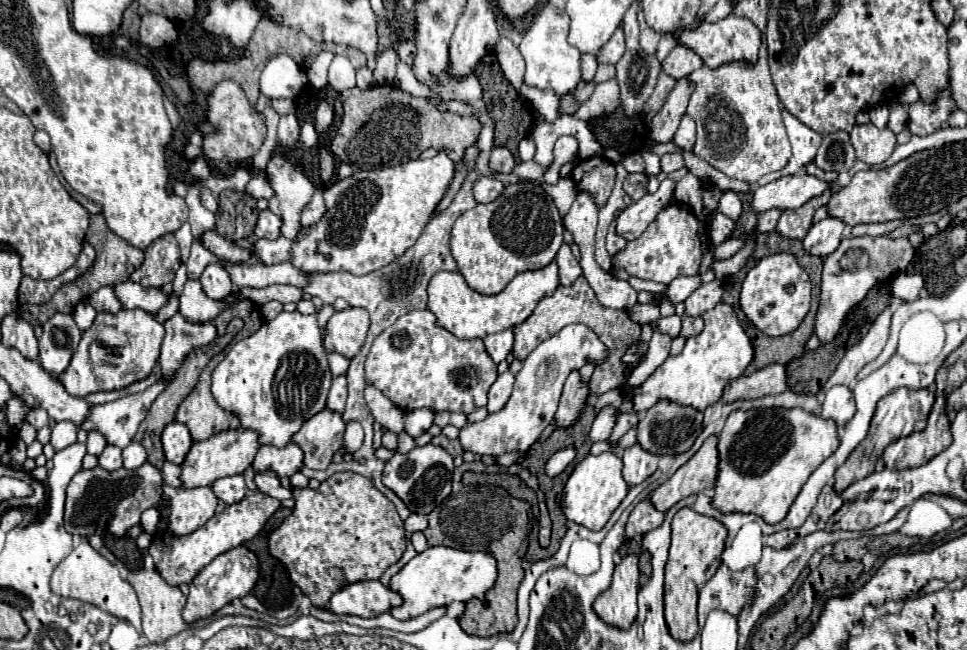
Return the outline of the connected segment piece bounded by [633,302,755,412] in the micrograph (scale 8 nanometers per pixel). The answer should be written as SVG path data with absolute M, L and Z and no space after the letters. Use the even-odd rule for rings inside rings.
M723 302L717 304L713 310L709 310L709 312L703 314L703 320L705 320L703 332L697 334L697 336L687 338L685 348L683 348L683 352L679 356L669 356L639 388L633 390L635 392L633 404L635 404L637 412L649 410L659 400L671 400L671 402L677 402L677 404L683 404L683 406L693 406L695 410L703 412L707 406L715 404L721 398L723 388L727 386L727 382L733 380L733 378L737 378L737 376L741 376L745 372L745 368L751 364L751 360L755 358L753 344L751 344L749 336L745 334L745 330L741 328L735 310L729 304L723 304Z

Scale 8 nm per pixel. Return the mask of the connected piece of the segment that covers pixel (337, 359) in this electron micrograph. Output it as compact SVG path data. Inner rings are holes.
M327 352L327 362L329 362L329 370L333 376L341 376L349 368L349 360L341 354L335 354L335 352Z

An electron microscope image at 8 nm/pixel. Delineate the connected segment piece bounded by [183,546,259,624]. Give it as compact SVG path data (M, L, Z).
M237 546L237 548L233 548L233 550L225 552L225 554L219 554L189 584L191 592L187 596L187 604L185 604L185 610L183 610L183 620L191 624L195 620L213 616L217 610L221 610L231 600L247 596L253 590L257 578L259 578L259 560L249 548Z

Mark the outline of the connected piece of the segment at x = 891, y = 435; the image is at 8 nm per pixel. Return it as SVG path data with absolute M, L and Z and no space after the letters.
M899 388L891 394L887 394L885 398L879 400L875 416L871 420L871 428L867 438L851 452L851 456L847 458L847 462L843 466L837 468L835 472L835 492L841 494L847 486L851 486L853 482L873 474L877 460L881 458L883 450L895 442L901 436L907 436L911 432L921 432L927 426L927 416L931 412L931 406L935 402L935 396L929 390L909 390L909 388Z

